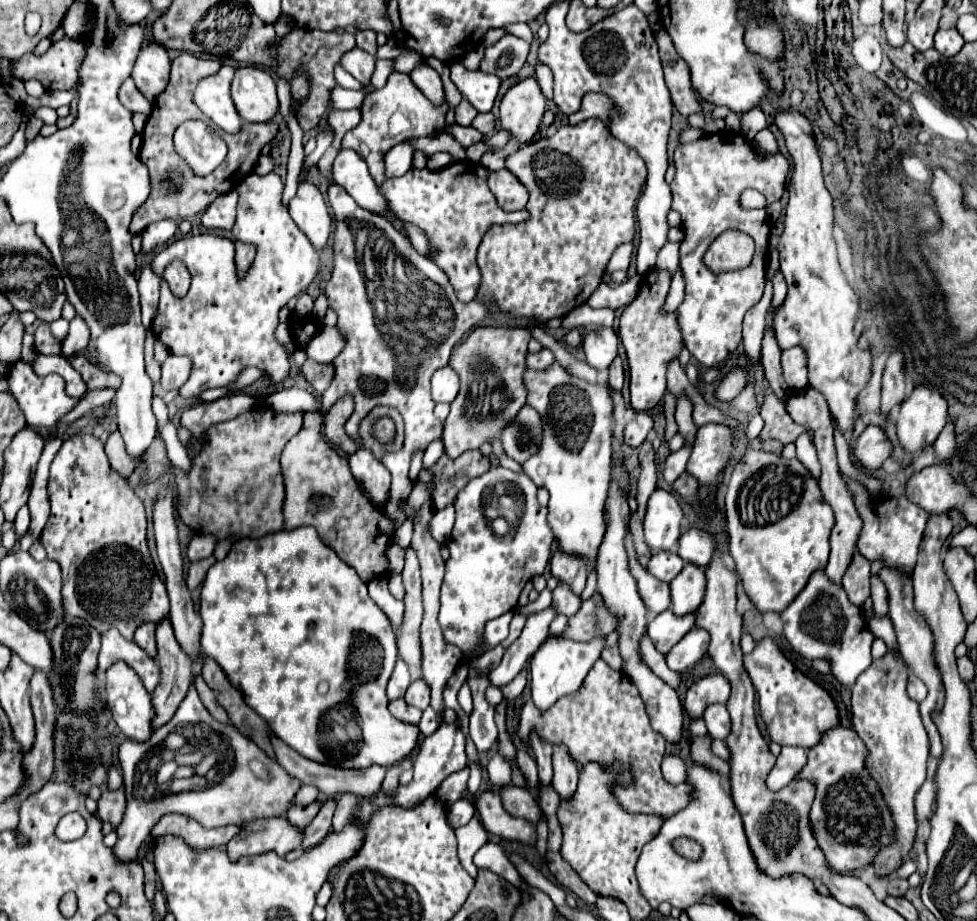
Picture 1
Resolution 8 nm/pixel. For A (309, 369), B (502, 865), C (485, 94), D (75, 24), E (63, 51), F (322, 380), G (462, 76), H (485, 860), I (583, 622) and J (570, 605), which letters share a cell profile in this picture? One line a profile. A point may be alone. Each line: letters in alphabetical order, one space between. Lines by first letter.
A F
B H
C G
D
E
I
J

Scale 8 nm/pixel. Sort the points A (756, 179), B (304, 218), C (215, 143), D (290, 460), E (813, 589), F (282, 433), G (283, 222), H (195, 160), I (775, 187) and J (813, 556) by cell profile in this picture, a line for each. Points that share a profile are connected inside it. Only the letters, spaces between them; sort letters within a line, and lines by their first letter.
A I
B
C H
D
E
F
G
J

